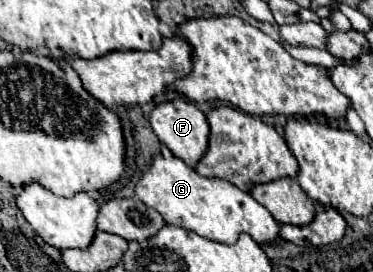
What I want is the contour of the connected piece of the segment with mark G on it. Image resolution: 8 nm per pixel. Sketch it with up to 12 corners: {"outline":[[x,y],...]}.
{"outline":[[154,157],[136,195],[168,225],[210,241],[248,233],[280,223],[250,193]]}

